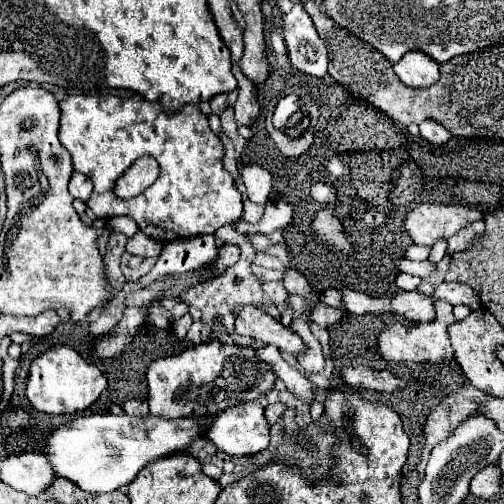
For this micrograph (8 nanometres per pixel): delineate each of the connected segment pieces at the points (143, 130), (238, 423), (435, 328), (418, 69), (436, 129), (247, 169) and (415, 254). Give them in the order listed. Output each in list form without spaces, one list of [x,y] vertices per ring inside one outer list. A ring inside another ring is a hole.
[[[67,96],[59,102],[61,110],[61,128],[59,140],[73,156],[73,168],[93,180],[93,194],[87,200],[87,206],[99,218],[115,218],[115,216],[131,216],[137,220],[143,234],[159,240],[171,242],[175,238],[191,238],[201,234],[215,234],[225,224],[231,224],[241,218],[243,202],[241,192],[235,188],[235,182],[227,170],[223,170],[223,142],[211,132],[207,116],[201,114],[197,104],[187,104],[179,114],[165,114],[159,102],[143,102],[139,96],[117,98],[117,96]],[[153,156],[159,166],[159,178],[143,190],[131,202],[121,202],[113,194],[115,180],[139,158]]]
[[[243,402],[215,414],[207,438],[231,456],[251,456],[269,446],[269,424],[259,402]]]
[[[435,300],[435,320],[431,322],[415,322],[411,328],[403,324],[391,324],[389,328],[381,330],[377,336],[377,352],[387,362],[431,362],[441,364],[455,358],[455,350],[449,342],[447,328],[455,322],[453,306],[445,300]]]
[[[407,52],[393,64],[393,72],[409,88],[427,88],[439,80],[439,64],[423,52]]]
[[[425,120],[425,122],[421,122],[421,124],[419,124],[419,130],[421,130],[421,136],[423,136],[425,140],[429,140],[431,144],[445,144],[445,142],[451,138],[449,130],[443,128],[443,126],[441,126],[439,122],[435,122],[435,120]]]
[[[247,164],[241,168],[241,178],[249,200],[255,204],[267,204],[271,194],[271,174],[257,164]]]
[[[410,245],[405,251],[405,258],[409,260],[422,261],[429,257],[431,249],[427,246]]]

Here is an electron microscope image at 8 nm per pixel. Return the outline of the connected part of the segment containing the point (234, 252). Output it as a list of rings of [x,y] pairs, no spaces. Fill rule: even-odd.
[[[221,246],[219,248],[219,260],[217,260],[217,266],[213,268],[213,272],[233,266],[237,260],[239,260],[239,248],[237,246]]]

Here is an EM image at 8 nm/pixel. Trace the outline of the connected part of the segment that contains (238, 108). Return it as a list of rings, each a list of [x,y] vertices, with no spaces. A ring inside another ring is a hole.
[[[239,78],[239,100],[235,104],[235,120],[237,124],[247,124],[251,126],[253,120],[257,118],[259,106],[255,100],[255,88],[247,80]]]

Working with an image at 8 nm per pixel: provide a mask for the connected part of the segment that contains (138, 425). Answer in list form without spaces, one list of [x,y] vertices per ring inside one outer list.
[[[91,414],[91,416],[81,416],[75,418],[67,424],[57,426],[45,444],[43,454],[47,456],[51,468],[55,470],[57,478],[65,478],[73,482],[75,486],[81,486],[85,492],[113,492],[119,490],[121,486],[127,486],[137,472],[173,452],[185,450],[193,440],[201,438],[201,428],[205,428],[205,422],[195,420],[195,418],[179,418],[179,420],[163,420],[163,418],[133,418],[133,416],[113,416],[113,414]]]

